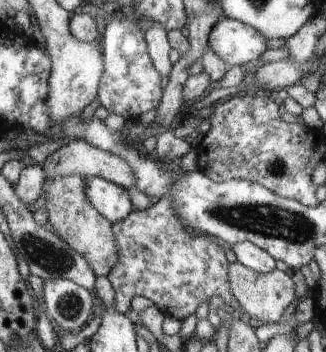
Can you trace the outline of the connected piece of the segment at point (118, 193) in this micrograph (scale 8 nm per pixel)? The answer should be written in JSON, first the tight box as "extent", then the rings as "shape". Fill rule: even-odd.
{"extent":[86,176,134,224],"shape":[[[95,176],[87,177],[86,180],[86,194],[91,200],[91,205],[94,205],[107,221],[114,224],[134,211],[130,196],[132,191],[127,191],[106,178]]]}

